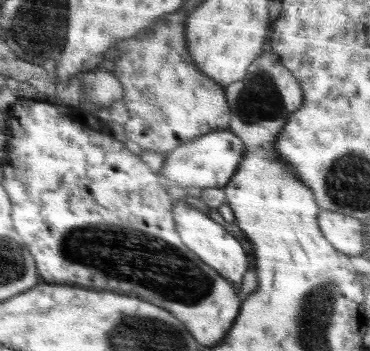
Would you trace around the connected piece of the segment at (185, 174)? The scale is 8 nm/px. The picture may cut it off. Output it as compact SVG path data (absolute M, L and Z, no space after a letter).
M214 130L166 152L159 177L165 187L223 188L236 173L246 146L230 130Z

